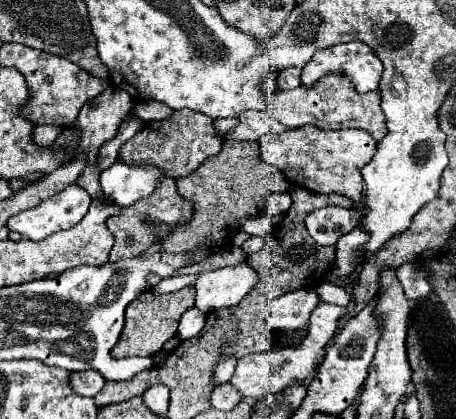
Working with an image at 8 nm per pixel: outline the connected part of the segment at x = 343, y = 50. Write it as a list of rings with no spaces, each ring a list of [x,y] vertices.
[[[349,41],[317,51],[303,67],[301,81],[305,87],[311,87],[323,73],[329,71],[347,75],[355,83],[357,93],[375,91],[381,81],[381,61],[371,47],[361,41]]]

